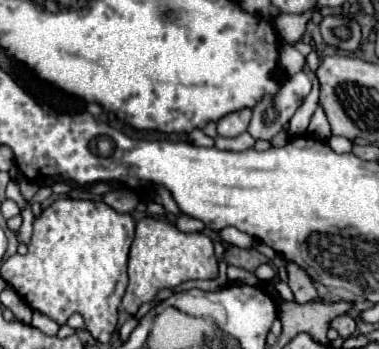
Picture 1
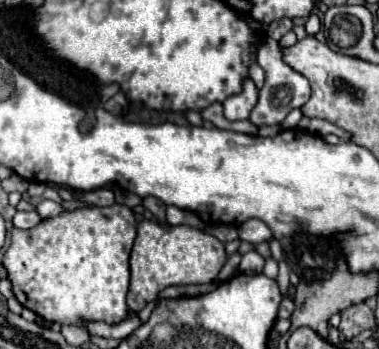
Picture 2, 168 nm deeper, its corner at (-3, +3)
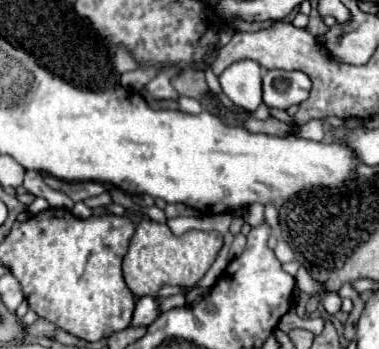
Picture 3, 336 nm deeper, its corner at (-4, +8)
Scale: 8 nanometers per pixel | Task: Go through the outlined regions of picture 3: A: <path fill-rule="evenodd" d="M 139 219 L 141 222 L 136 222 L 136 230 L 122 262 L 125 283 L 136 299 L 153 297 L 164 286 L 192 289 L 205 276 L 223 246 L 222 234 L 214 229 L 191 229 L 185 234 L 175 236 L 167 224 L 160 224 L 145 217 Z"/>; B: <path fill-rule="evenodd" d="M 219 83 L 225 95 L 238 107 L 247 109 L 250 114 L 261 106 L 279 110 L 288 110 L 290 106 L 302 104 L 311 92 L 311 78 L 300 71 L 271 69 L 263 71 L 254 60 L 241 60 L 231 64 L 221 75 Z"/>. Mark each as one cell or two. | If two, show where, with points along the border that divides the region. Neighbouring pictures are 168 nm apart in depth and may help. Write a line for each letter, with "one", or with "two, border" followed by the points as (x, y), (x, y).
A: one
B: two, border (263, 71), (261, 75), (262, 105)

